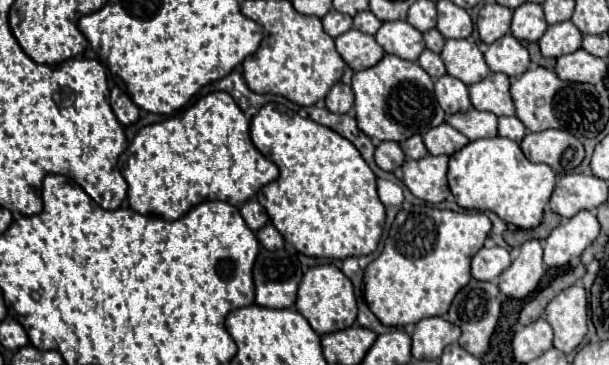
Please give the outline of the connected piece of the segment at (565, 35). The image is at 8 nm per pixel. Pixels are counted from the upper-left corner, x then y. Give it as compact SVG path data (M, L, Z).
M563 21L547 27L545 35L539 39L539 47L543 57L557 59L561 55L577 51L581 47L581 37L581 31L571 21Z

